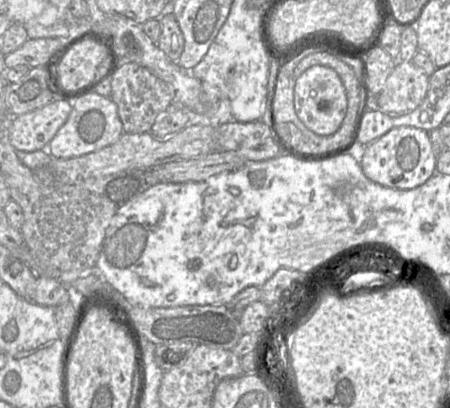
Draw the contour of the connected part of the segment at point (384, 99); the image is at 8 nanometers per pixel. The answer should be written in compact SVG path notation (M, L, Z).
M397 60L378 94L379 108L389 114L406 114L415 110L426 97L429 77L412 61Z

